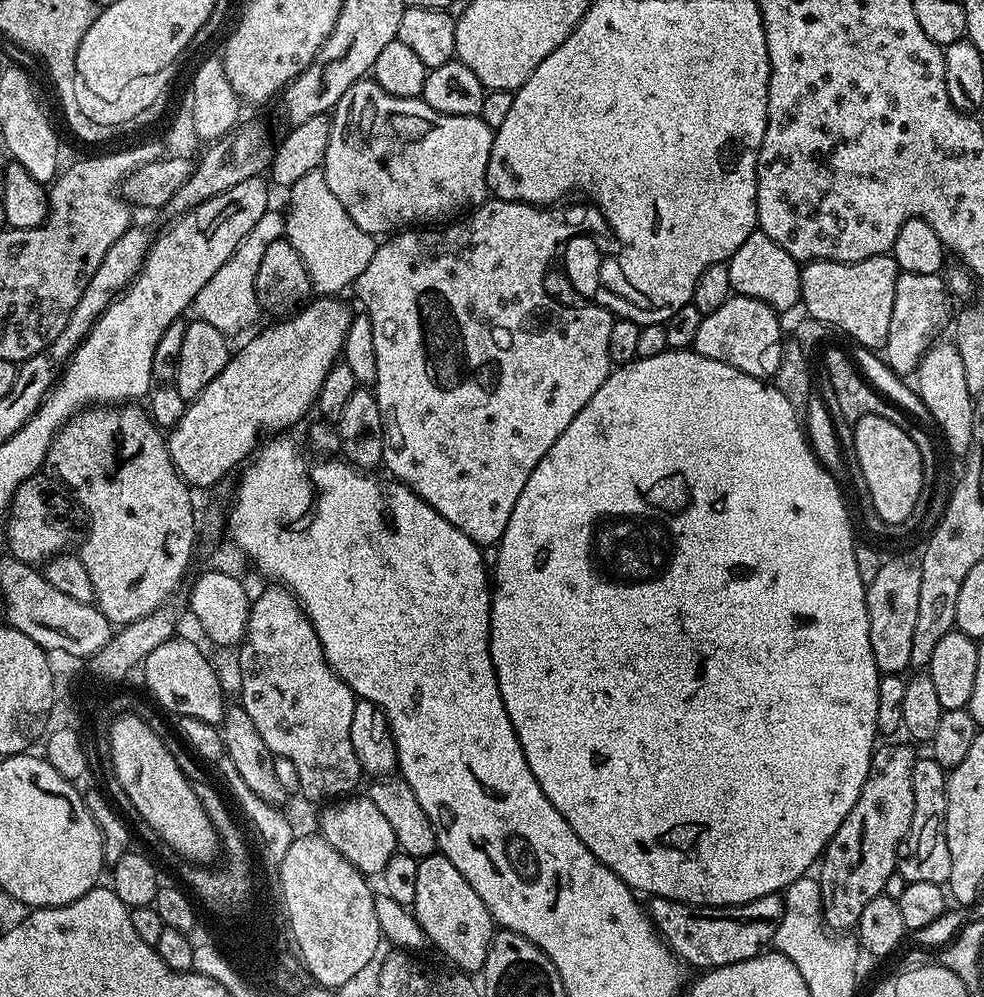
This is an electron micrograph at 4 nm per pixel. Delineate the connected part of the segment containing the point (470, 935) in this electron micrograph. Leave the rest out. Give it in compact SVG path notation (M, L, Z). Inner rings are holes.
M439 854L425 856L419 861L414 902L410 907L422 926L427 943L433 944L446 959L453 960L457 969L468 974L476 974L483 969L492 941L494 921L482 898L474 894L474 886L454 870L454 862Z

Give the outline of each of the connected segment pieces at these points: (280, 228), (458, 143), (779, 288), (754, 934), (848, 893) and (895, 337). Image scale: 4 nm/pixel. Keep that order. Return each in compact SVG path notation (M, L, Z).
M270 210L262 214L262 218L258 218L258 226L254 226L254 230L250 230L250 234L242 238L238 250L230 254L226 266L218 269L218 274L214 274L214 278L210 278L210 282L206 282L202 290L198 290L194 305L195 319L206 321L214 326L214 330L223 332L229 338L235 337L235 332L250 327L255 322L256 315L260 316L262 312L255 294L255 278L258 276L262 254L272 242L282 239L285 239L284 212Z
M365 78L354 82L354 86L342 94L330 119L330 142L326 146L322 171L334 198L342 202L346 214L350 214L362 230L395 234L413 226L436 226L467 213L468 200L483 202L489 199L486 166L490 162L494 129L486 126L479 116L438 114L426 106L423 98L398 98L386 94L375 80Z
M755 231L734 250L734 254L726 262L730 270L730 286L737 296L746 298L758 298L766 302L777 312L785 314L792 307L801 303L800 298L800 269L801 265L774 238L770 238L765 232Z
M779 895L763 896L754 902L735 904L733 908L702 908L698 904L683 904L661 896L647 901L646 911L656 933L679 956L685 965L707 970L724 964L737 964L761 955L772 944L778 922L784 913L784 901Z
M892 744L889 748L880 746L873 751L862 794L858 794L858 802L854 802L850 814L846 814L842 826L838 826L818 864L824 922L829 929L855 929L864 907L873 898L884 895L886 878L896 871L900 843L906 838L914 818L912 775L917 759L917 753L912 753L904 744Z
M900 272L894 286L894 311L890 313L890 334L886 334L886 342L882 356L889 367L897 375L908 378L920 367L920 359L928 349L937 343L940 331L948 320L948 300L950 293L943 275L910 274Z

